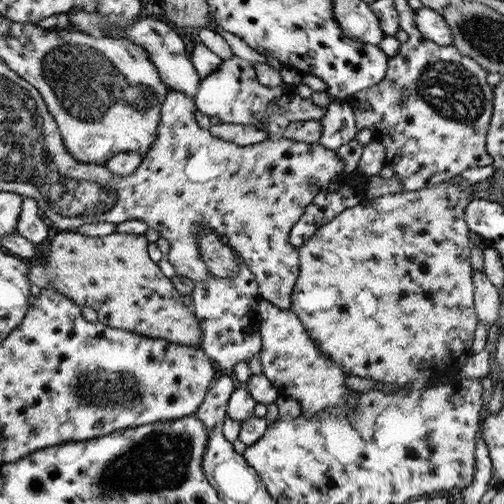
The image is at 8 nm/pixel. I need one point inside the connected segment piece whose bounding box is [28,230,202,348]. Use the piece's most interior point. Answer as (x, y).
(112, 274)

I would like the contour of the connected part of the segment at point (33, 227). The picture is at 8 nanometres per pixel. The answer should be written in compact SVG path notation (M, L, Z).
M22 197L20 211L15 223L15 230L19 236L32 242L33 246L41 244L47 238L49 224L39 216L38 204L35 200Z

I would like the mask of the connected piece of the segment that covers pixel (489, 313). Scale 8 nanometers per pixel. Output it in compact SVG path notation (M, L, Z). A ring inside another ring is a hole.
M472 271L473 302L476 318L481 320L487 328L498 318L500 298L496 288L482 271Z

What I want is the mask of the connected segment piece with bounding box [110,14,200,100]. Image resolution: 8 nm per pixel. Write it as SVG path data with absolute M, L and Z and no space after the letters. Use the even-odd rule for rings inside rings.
M137 15L133 21L122 29L116 30L115 27L110 28L114 31L114 38L125 38L131 43L145 49L145 53L149 53L149 61L153 62L153 67L157 69L157 76L161 78L161 83L167 87L168 91L179 92L189 99L193 99L195 91L200 84L193 66L185 54L182 36L176 33L169 24L155 19L150 15Z

